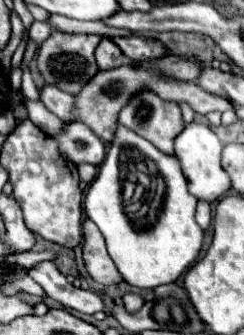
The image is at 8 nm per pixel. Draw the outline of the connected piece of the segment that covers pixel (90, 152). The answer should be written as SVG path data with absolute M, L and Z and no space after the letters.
M81 121L65 125L65 131L55 137L61 153L73 163L99 165L105 159L105 143Z

